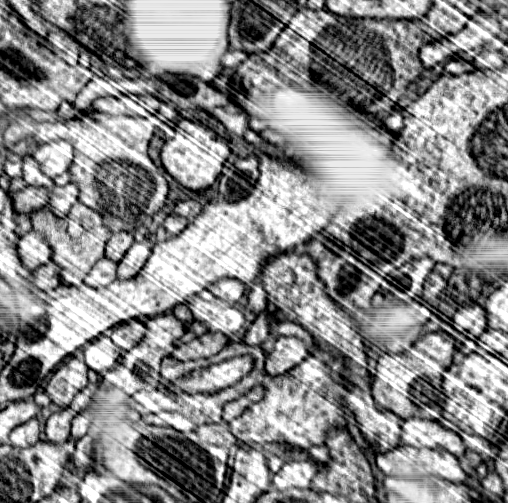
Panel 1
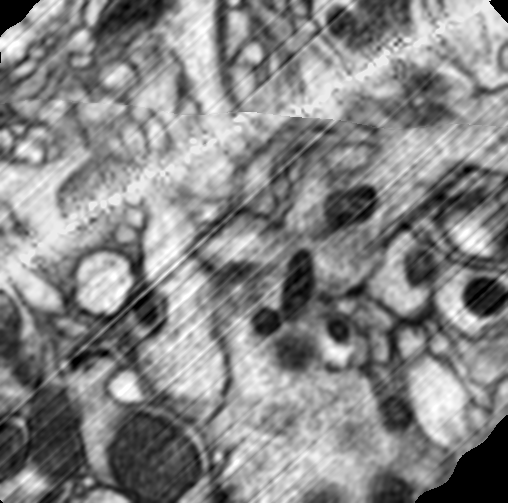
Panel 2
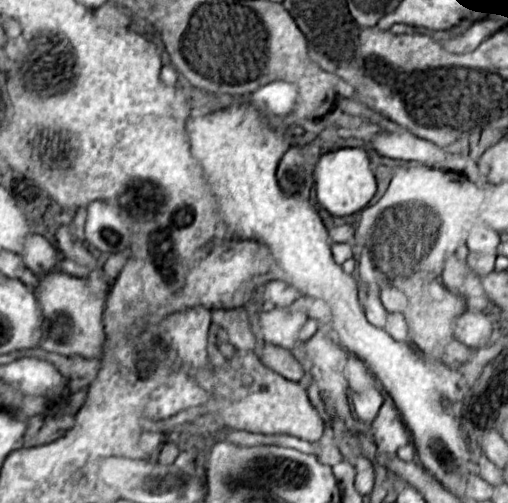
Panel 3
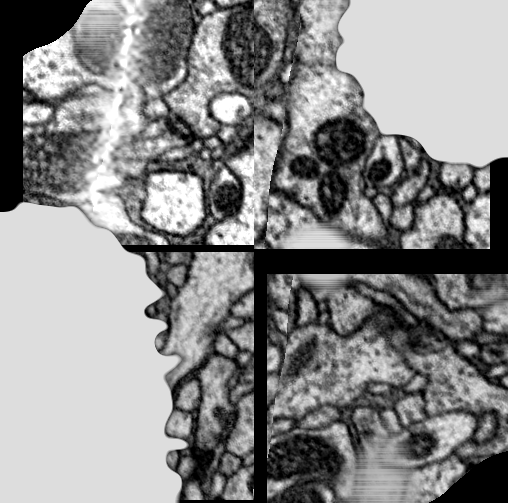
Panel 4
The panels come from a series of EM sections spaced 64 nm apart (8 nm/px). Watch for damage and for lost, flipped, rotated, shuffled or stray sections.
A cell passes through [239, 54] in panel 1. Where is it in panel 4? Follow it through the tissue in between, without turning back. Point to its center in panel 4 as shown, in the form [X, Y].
[157, 108]

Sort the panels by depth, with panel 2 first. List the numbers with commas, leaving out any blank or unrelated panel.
2, 3, 4, 1

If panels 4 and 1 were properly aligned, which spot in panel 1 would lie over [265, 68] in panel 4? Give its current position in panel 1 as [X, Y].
[375, 100]

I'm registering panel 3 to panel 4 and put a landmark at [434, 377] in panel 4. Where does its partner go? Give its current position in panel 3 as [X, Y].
[117, 419]

